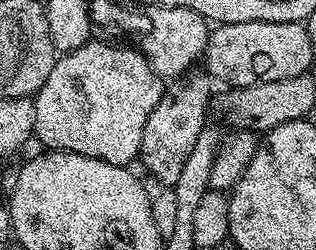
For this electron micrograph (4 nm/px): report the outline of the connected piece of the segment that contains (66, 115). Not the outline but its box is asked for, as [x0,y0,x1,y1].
[33,40,164,167]

